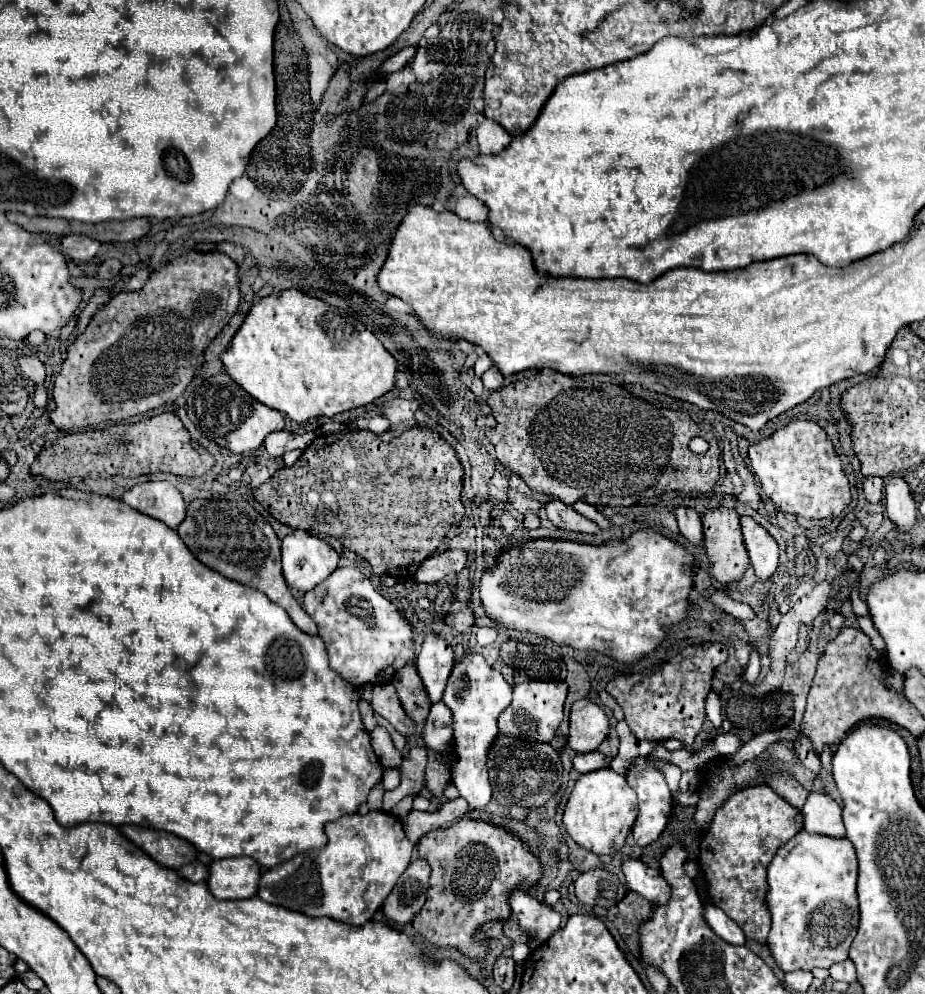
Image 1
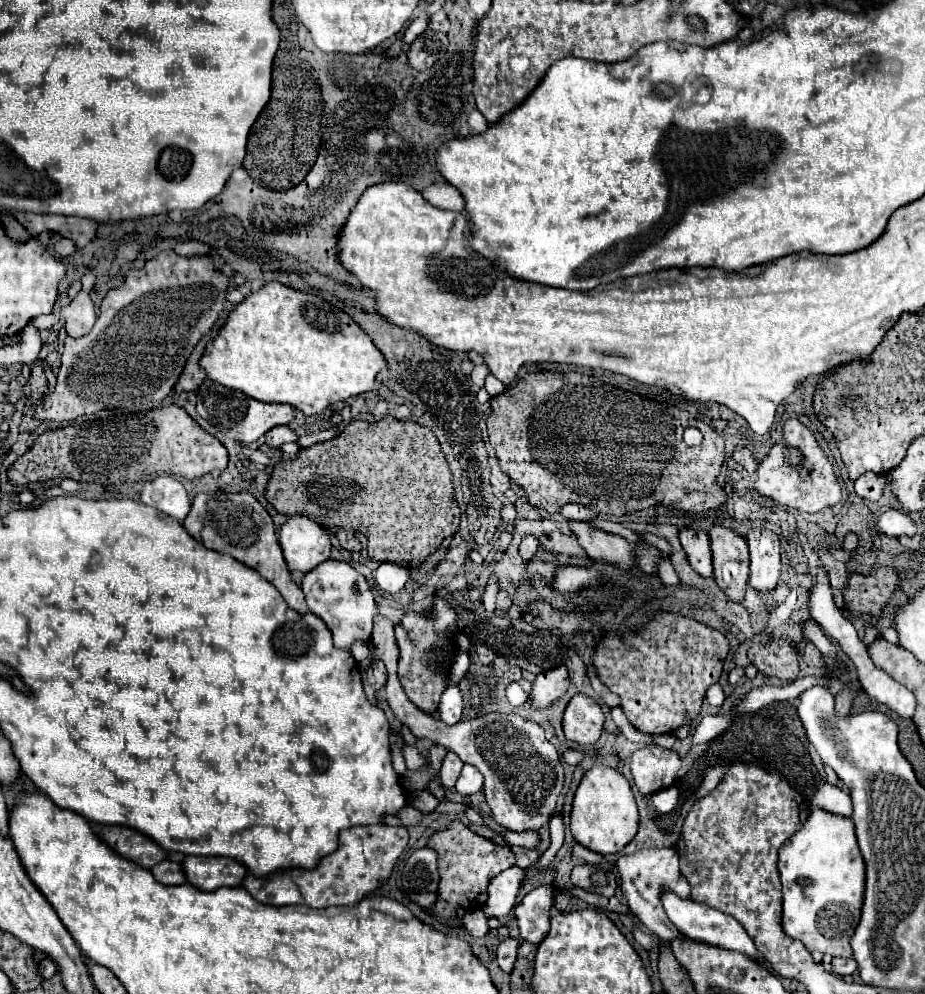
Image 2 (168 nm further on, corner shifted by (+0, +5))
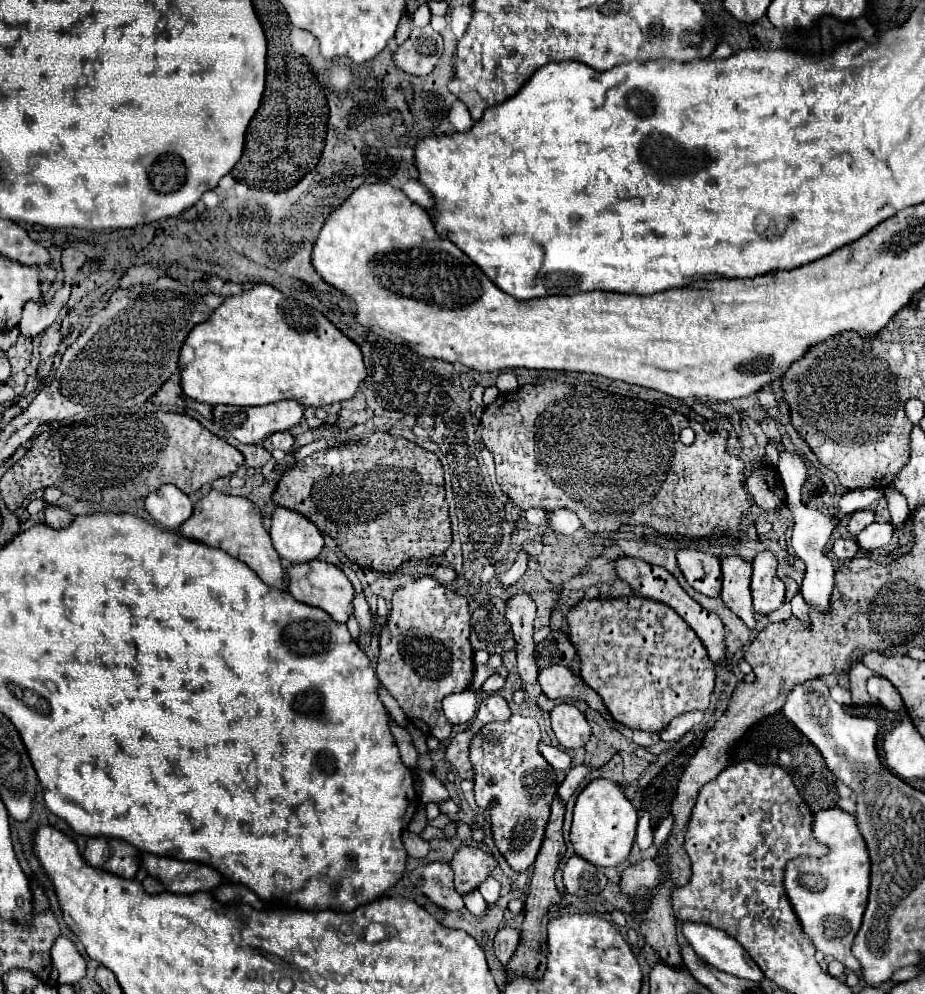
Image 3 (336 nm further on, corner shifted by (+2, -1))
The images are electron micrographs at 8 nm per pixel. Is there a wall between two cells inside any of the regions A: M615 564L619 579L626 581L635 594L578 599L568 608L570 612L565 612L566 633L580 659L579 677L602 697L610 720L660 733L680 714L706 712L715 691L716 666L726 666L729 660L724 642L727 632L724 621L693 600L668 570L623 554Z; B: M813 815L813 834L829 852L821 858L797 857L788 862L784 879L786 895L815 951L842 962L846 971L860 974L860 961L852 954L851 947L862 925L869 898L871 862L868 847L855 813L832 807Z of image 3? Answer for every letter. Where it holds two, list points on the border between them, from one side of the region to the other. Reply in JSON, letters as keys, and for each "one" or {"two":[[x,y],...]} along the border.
{"A":{"two":[[635,594],[669,605],[697,635],[707,656],[717,665]]},"B":"one"}

